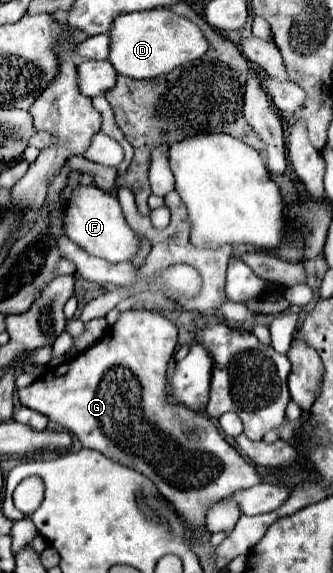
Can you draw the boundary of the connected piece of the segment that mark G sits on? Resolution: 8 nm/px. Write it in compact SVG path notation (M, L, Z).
M128 309L106 331L104 339L100 339L94 347L80 353L78 357L46 369L46 373L40 375L40 379L36 379L32 385L18 389L18 399L22 407L34 409L74 433L84 447L96 449L110 459L116 459L118 463L134 467L146 475L190 525L194 543L206 545L210 539L210 533L204 527L206 507L214 501L230 497L240 489L260 485L264 479L260 473L256 473L254 465L250 465L232 445L224 441L210 417L196 415L180 405L166 401L166 367L174 353L176 341L178 329L170 319L150 309Z

